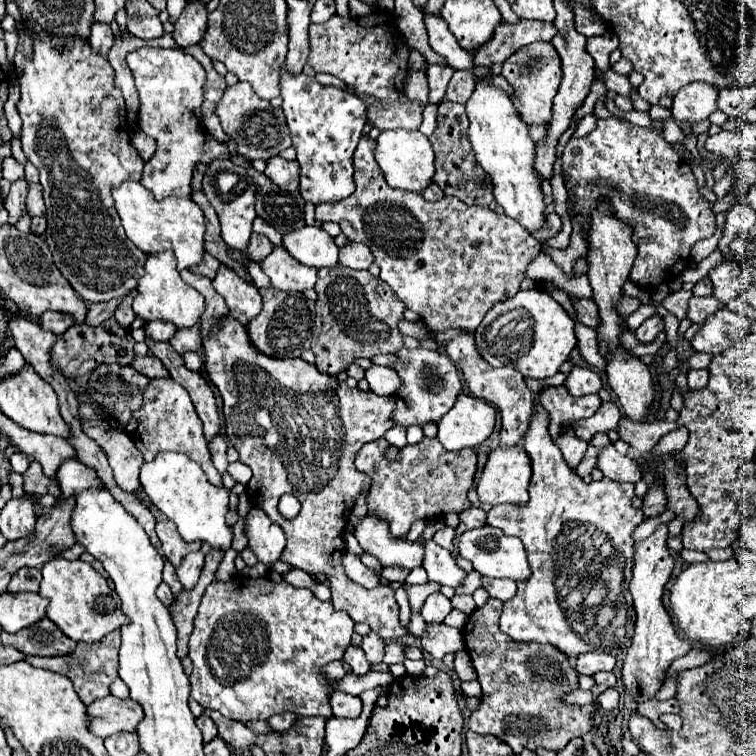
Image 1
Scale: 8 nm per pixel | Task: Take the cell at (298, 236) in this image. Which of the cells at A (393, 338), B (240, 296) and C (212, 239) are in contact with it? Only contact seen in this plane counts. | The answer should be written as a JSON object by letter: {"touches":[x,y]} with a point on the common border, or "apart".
{"A":{"touches":[329,266]},"B":"apart","C":"apart"}

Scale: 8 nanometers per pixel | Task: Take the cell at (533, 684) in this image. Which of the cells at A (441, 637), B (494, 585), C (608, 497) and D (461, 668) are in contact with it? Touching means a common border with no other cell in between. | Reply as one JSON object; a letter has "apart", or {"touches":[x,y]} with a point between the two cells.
{"A":{"touches":[462,639]},"B":{"touches":[498,598]},"C":{"touches":[527,642]},"D":{"touches":[471,663]}}

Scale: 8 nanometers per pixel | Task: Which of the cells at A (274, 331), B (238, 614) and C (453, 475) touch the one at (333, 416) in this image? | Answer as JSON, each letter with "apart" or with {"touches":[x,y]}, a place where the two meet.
{"A":{"touches":[266,353]},"B":{"touches":[342,610]},"C":{"touches":[361,470]}}

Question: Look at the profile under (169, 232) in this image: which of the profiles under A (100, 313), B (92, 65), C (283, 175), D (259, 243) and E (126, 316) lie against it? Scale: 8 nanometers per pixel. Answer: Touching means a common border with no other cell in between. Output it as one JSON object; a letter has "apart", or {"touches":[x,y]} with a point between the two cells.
{"A":"apart","B":{"touches":[120,217]},"C":"apart","D":"apart","E":"apart"}

